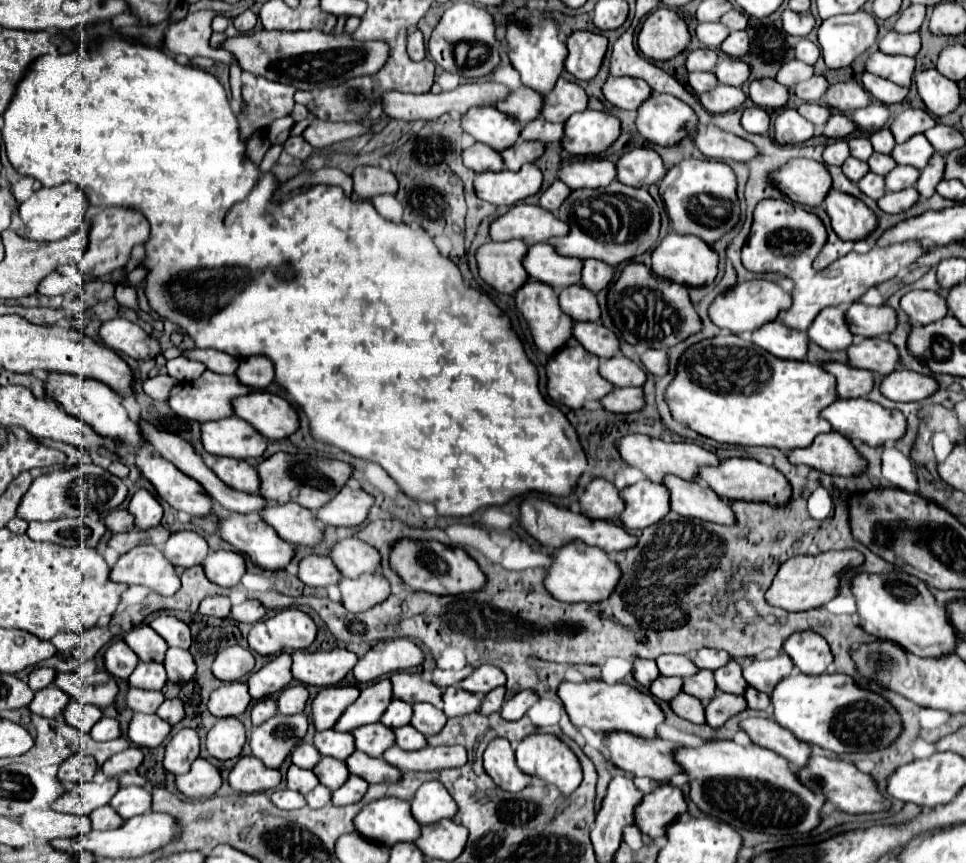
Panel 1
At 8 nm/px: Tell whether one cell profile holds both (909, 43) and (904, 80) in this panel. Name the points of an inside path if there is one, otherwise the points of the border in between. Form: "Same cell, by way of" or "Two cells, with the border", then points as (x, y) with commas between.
Two cells, with the border (875, 49), (877, 51), (884, 52), (884, 54), (914, 57)

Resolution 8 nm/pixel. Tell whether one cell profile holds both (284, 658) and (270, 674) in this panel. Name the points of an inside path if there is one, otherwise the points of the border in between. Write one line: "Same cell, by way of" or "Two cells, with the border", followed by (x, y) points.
Same cell, by way of (276, 667)

